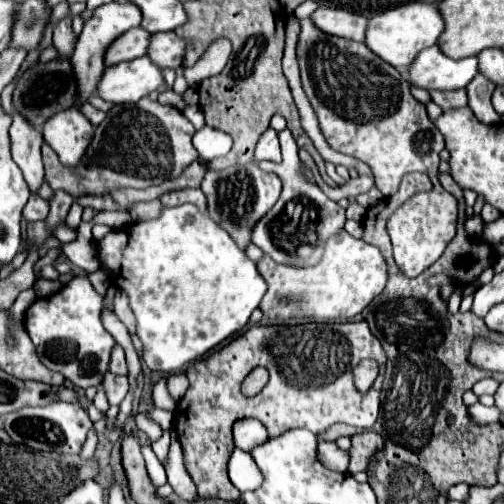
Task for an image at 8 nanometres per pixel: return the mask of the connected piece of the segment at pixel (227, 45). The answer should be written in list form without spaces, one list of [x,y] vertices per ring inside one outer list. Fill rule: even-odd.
[[[216,40],[204,55],[196,61],[194,67],[184,69],[184,77],[190,87],[196,87],[200,81],[218,75],[226,66],[232,53],[232,45],[229,40]]]

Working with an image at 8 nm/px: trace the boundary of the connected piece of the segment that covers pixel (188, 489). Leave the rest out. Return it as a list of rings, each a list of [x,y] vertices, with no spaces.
[[[172,431],[172,443],[170,443],[170,453],[168,453],[168,463],[166,463],[166,475],[168,475],[168,483],[172,485],[174,493],[180,499],[184,499],[184,501],[196,499],[196,485],[184,467],[182,447],[180,447],[174,431]]]

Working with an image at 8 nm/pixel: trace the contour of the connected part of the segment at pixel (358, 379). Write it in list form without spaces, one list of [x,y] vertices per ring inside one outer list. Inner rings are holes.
[[[371,359],[362,360],[354,369],[354,383],[361,393],[366,393],[372,387],[379,373],[376,361]]]

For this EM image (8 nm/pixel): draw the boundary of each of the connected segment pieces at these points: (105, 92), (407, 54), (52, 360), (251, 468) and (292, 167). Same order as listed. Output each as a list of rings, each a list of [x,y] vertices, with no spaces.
[[[138,57],[134,61],[106,67],[98,83],[98,95],[108,103],[136,103],[160,89],[160,85],[160,69],[152,65],[148,57]]]
[[[406,3],[394,9],[388,9],[380,15],[374,15],[368,21],[366,27],[366,37],[364,43],[368,45],[368,49],[378,55],[380,59],[384,59],[386,63],[390,63],[392,67],[396,67],[398,71],[406,69],[408,63],[412,63],[412,59],[416,59],[416,55],[424,49],[424,47],[432,47],[438,37],[444,31],[444,21],[438,13],[436,5],[430,3]]]
[[[74,277],[62,291],[40,297],[24,317],[26,331],[36,347],[38,359],[52,371],[62,373],[74,387],[98,387],[108,371],[114,337],[102,325],[102,297],[94,291],[88,277]]]
[[[234,449],[234,455],[230,457],[230,463],[228,463],[228,475],[230,475],[230,481],[242,491],[254,491],[262,485],[264,481],[264,475],[260,473],[258,465],[254,463],[252,455],[246,453],[246,451],[240,451],[240,449]]]
[[[284,129],[280,133],[280,145],[282,145],[284,161],[280,165],[276,165],[276,171],[282,171],[284,191],[282,191],[282,197],[278,199],[278,203],[272,207],[272,211],[264,219],[260,219],[260,223],[256,223],[254,233],[252,233],[252,241],[266,255],[270,255],[276,263],[296,265],[298,249],[304,245],[304,239],[306,237],[308,239],[320,237],[320,241],[324,241],[330,235],[338,235],[344,229],[346,215],[344,215],[344,209],[336,201],[330,201],[320,191],[318,185],[310,183],[302,175],[302,163],[298,157],[298,147],[296,147],[296,141],[288,129]]]

